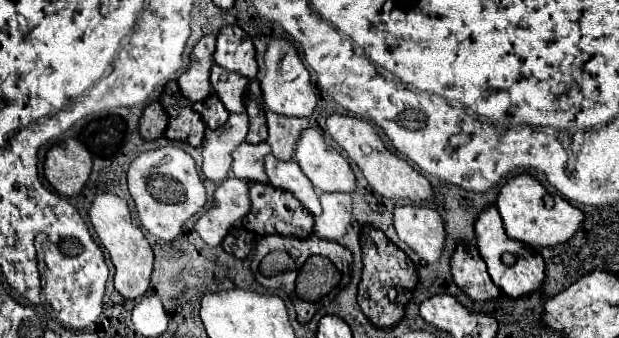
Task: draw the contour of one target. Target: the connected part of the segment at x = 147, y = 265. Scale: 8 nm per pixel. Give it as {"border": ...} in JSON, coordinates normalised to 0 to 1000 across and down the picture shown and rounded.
{"border":[[[158,574],[152,586],[142,633],[145,633],[145,657],[149,657],[152,680],[158,686],[171,740],[178,746],[181,781],[187,793],[184,852],[207,888],[229,882],[236,870],[236,858],[242,852],[249,746],[246,746],[246,728],[236,710],[236,698],[229,692],[229,680],[213,663],[213,639],[210,639],[204,592],[184,580],[184,574]]]}

